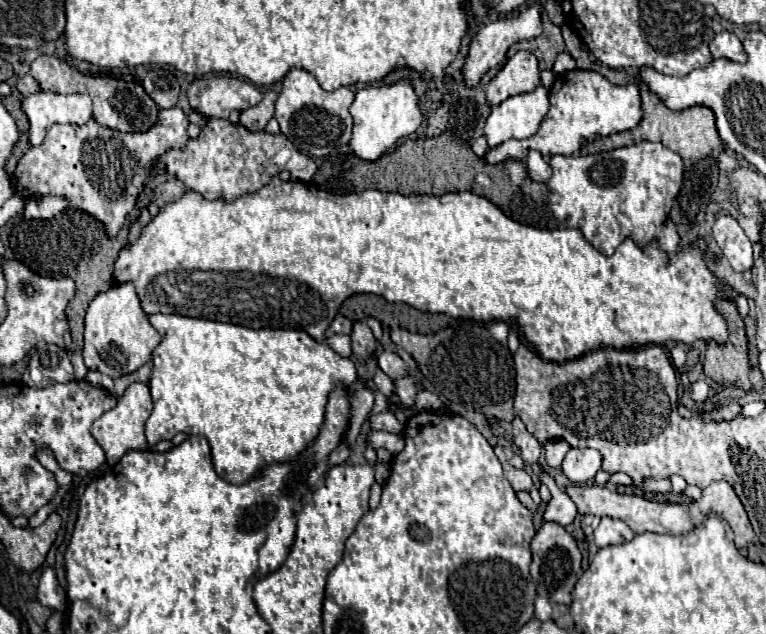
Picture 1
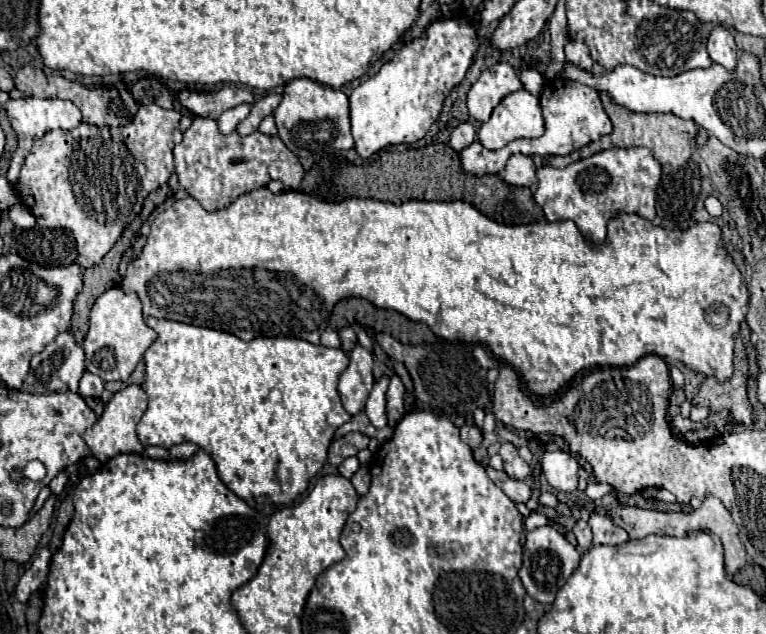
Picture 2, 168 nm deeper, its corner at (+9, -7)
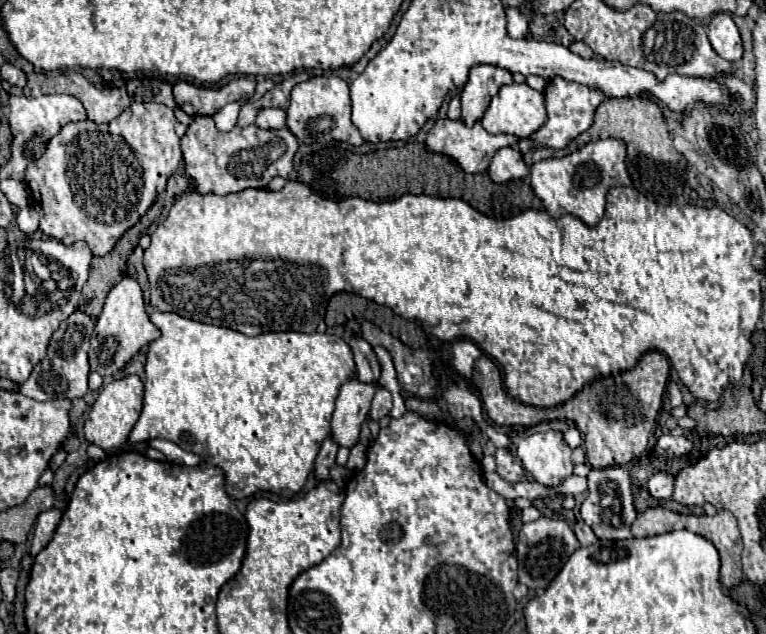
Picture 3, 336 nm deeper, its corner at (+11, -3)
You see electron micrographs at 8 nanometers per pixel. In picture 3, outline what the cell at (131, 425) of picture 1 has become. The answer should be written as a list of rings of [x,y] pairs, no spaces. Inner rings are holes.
[[[127,375],[103,385],[99,397],[87,411],[85,425],[83,425],[85,439],[93,445],[99,445],[105,451],[125,449],[127,437],[141,415],[141,407],[143,407],[143,381],[137,375]]]

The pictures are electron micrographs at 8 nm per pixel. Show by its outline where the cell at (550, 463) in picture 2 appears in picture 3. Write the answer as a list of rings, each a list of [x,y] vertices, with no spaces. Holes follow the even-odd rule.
[[[515,429],[513,435],[509,435],[511,443],[517,447],[517,457],[523,463],[523,467],[527,469],[527,473],[541,485],[557,485],[561,483],[565,477],[569,477],[573,473],[573,463],[571,463],[571,447],[563,441],[563,433],[561,431],[541,431],[541,433],[533,433],[533,435],[521,435],[523,429]]]

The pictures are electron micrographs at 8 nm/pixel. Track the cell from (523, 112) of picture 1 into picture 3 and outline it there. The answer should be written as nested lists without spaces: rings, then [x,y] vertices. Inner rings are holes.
[[[513,83],[513,85],[501,87],[499,93],[491,99],[491,105],[481,119],[485,131],[489,131],[493,135],[505,133],[505,135],[517,135],[517,137],[533,135],[545,121],[547,121],[545,97],[543,97],[543,93],[531,89],[527,83],[523,83],[523,85]]]

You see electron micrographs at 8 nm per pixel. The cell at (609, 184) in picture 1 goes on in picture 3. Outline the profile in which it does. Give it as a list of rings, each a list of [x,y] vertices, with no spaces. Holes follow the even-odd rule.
[[[601,139],[587,143],[585,147],[565,155],[551,157],[531,165],[531,187],[535,195],[543,201],[545,211],[559,219],[567,213],[583,219],[587,225],[595,225],[605,213],[605,195],[611,187],[631,185],[627,167],[625,167],[625,143],[619,139]]]

